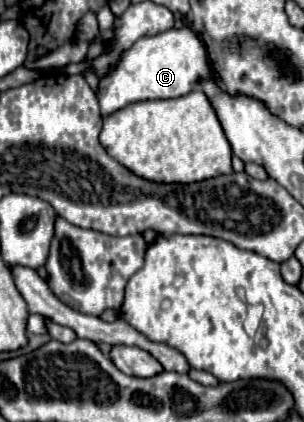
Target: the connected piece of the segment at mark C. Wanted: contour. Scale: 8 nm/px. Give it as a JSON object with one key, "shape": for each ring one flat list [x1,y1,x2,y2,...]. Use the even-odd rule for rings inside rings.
{"shape":[[188,26,180,30,172,28,154,36,144,36,130,50,126,50,118,68,114,68,114,72,106,76,106,80,100,80,100,92,96,94,96,98,100,102,102,116,108,116,132,102,186,96,194,86,208,78,208,52,198,34]]}

